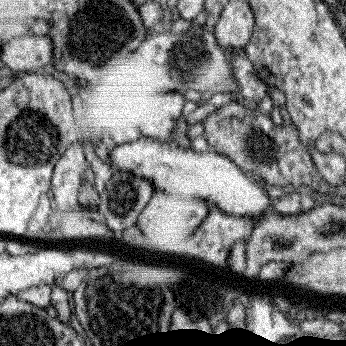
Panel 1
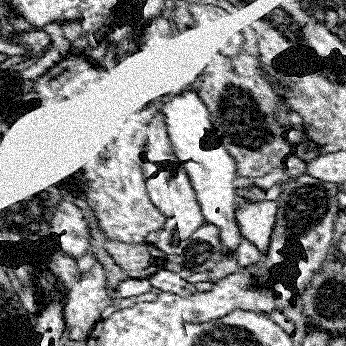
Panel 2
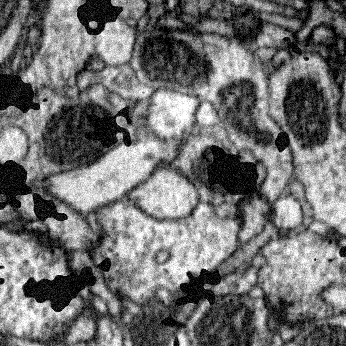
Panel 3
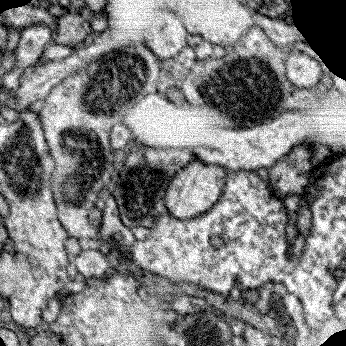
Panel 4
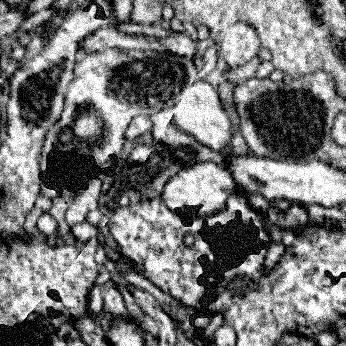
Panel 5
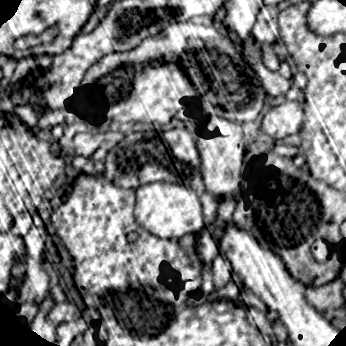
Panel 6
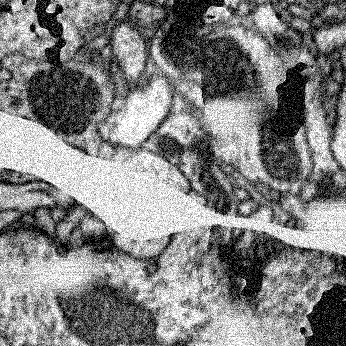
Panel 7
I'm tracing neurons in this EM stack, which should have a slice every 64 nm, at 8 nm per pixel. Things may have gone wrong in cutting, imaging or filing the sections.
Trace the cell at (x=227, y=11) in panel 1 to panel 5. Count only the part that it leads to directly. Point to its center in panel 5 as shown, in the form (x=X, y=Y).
(x=240, y=43)

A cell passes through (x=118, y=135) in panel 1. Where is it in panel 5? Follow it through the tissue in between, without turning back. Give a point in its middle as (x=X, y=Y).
(x=141, y=125)

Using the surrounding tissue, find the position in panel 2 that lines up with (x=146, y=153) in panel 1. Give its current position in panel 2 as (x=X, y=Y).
(x=233, y=235)

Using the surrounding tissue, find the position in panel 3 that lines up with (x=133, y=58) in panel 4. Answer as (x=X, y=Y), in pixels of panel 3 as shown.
(x=153, y=53)

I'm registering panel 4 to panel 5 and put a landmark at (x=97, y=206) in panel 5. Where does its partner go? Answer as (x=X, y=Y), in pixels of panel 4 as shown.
(x=124, y=224)

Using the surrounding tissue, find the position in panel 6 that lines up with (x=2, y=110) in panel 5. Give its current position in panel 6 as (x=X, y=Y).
(x=91, y=15)

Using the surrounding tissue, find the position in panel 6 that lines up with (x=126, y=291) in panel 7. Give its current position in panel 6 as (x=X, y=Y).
(x=138, y=275)

